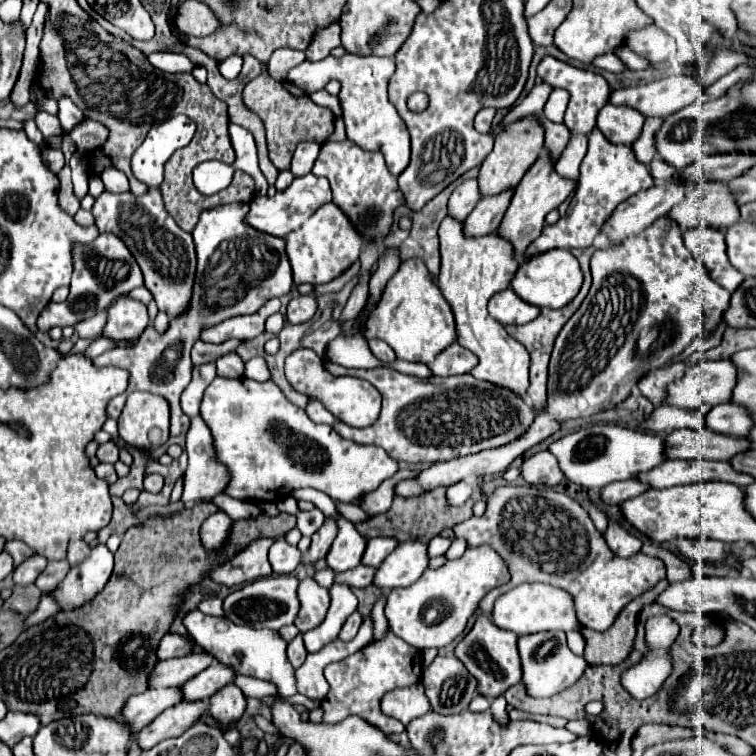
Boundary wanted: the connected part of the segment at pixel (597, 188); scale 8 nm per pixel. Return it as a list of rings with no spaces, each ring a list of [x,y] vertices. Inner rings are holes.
[[[595,129],[589,135],[589,151],[581,163],[581,175],[579,175],[579,189],[575,191],[575,197],[571,199],[569,211],[565,217],[561,217],[557,223],[546,225],[539,237],[533,241],[533,245],[525,251],[525,261],[529,261],[535,255],[541,255],[549,249],[587,249],[593,245],[593,239],[601,233],[601,227],[611,217],[613,209],[635,195],[641,189],[649,189],[653,185],[653,177],[649,175],[649,167],[641,165],[633,157],[633,149],[623,145],[611,145],[605,141],[605,135]]]

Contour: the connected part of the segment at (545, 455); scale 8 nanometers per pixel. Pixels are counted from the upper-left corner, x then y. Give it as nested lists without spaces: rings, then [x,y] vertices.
[[[539,451],[533,457],[529,457],[523,463],[521,473],[523,473],[523,479],[533,485],[539,485],[539,483],[557,485],[565,477],[559,463],[557,463],[557,457],[549,451]]]

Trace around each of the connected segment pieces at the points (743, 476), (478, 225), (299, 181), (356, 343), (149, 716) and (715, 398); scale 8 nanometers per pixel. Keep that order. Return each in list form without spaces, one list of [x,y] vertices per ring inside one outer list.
[[[707,459],[665,461],[665,465],[659,465],[649,473],[641,473],[641,477],[637,479],[645,479],[645,483],[649,483],[655,489],[701,483],[701,481],[729,481],[739,487],[745,487],[755,481],[753,477],[749,477],[749,473],[733,469],[729,461],[707,461]]]
[[[505,189],[497,195],[483,197],[477,203],[477,207],[471,211],[471,215],[465,219],[465,233],[469,237],[475,237],[495,231],[501,225],[501,219],[511,203],[511,197],[513,197],[513,189]]]
[[[307,173],[303,177],[295,177],[285,191],[277,191],[273,197],[253,197],[249,205],[251,209],[245,215],[245,223],[261,233],[273,237],[285,237],[293,229],[299,229],[321,205],[329,201],[331,201],[329,181],[325,177],[315,177],[313,173]]]
[[[355,329],[353,333],[349,335],[339,335],[335,337],[329,345],[327,345],[327,351],[325,351],[325,357],[331,361],[331,363],[337,363],[337,365],[343,365],[343,367],[353,367],[353,369],[375,369],[375,367],[389,367],[385,365],[383,361],[379,361],[367,341],[365,341],[365,335]]]
[[[165,687],[165,689],[147,689],[141,695],[133,695],[129,699],[129,705],[121,711],[121,719],[129,721],[133,725],[133,733],[139,733],[141,727],[149,725],[157,715],[161,715],[165,709],[177,705],[183,701],[181,687]]]
[[[733,359],[703,361],[687,369],[681,381],[669,385],[667,405],[697,409],[701,403],[715,407],[731,401],[737,383],[737,365]]]

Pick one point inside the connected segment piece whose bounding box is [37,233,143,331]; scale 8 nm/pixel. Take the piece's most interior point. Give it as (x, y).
(103, 270)

